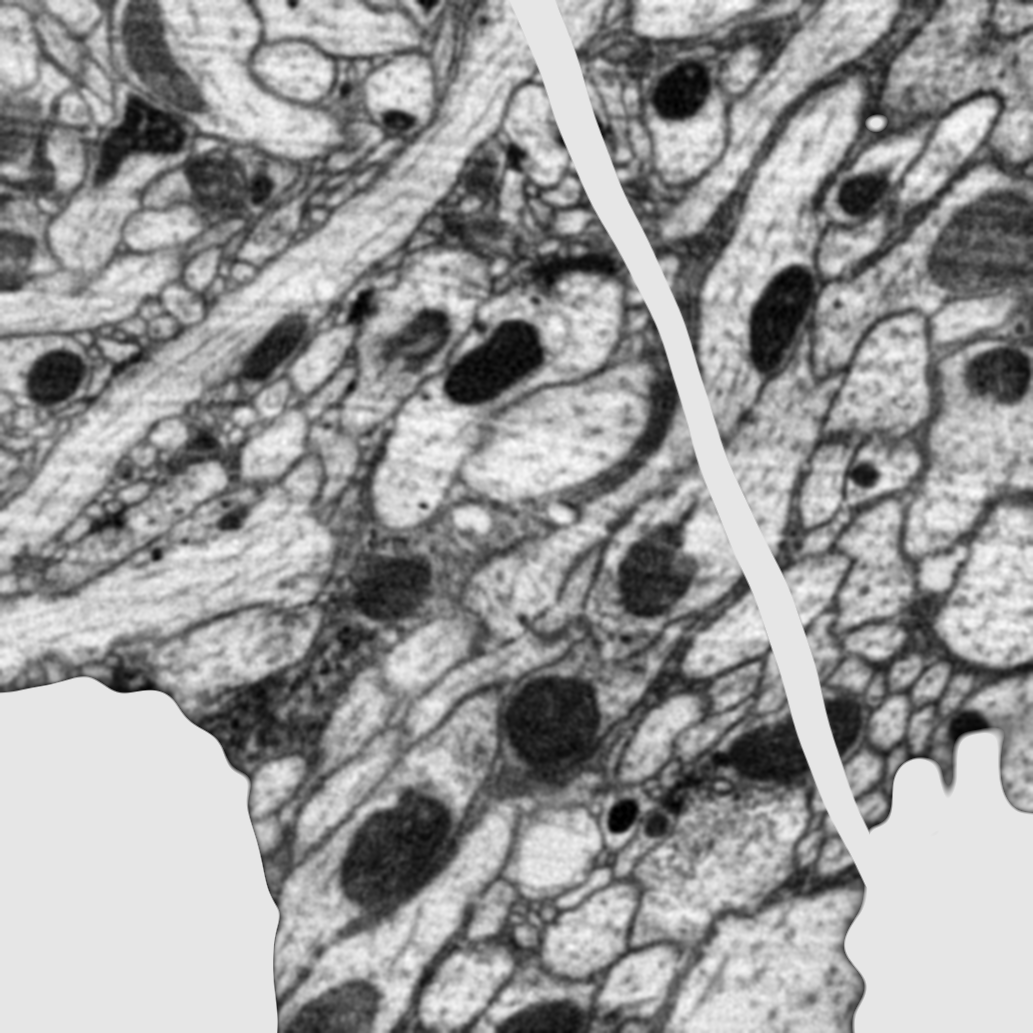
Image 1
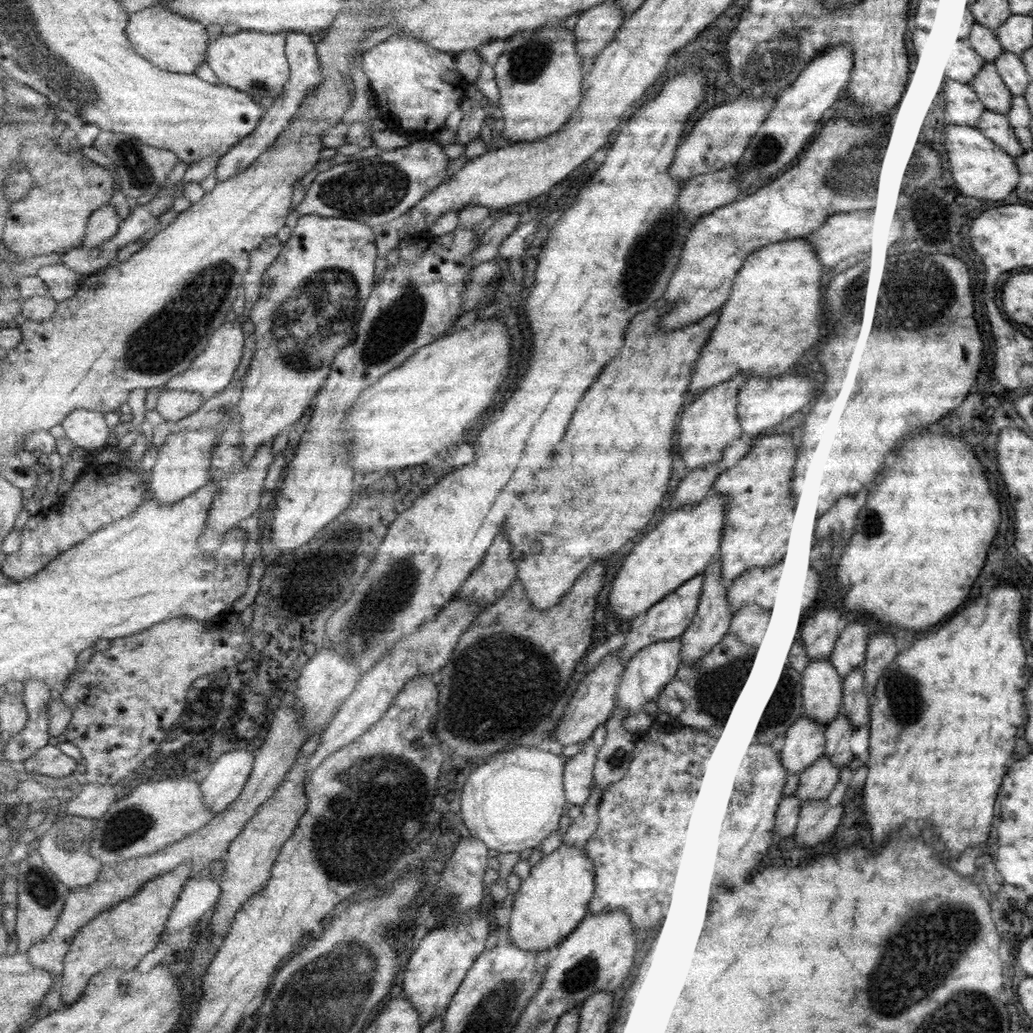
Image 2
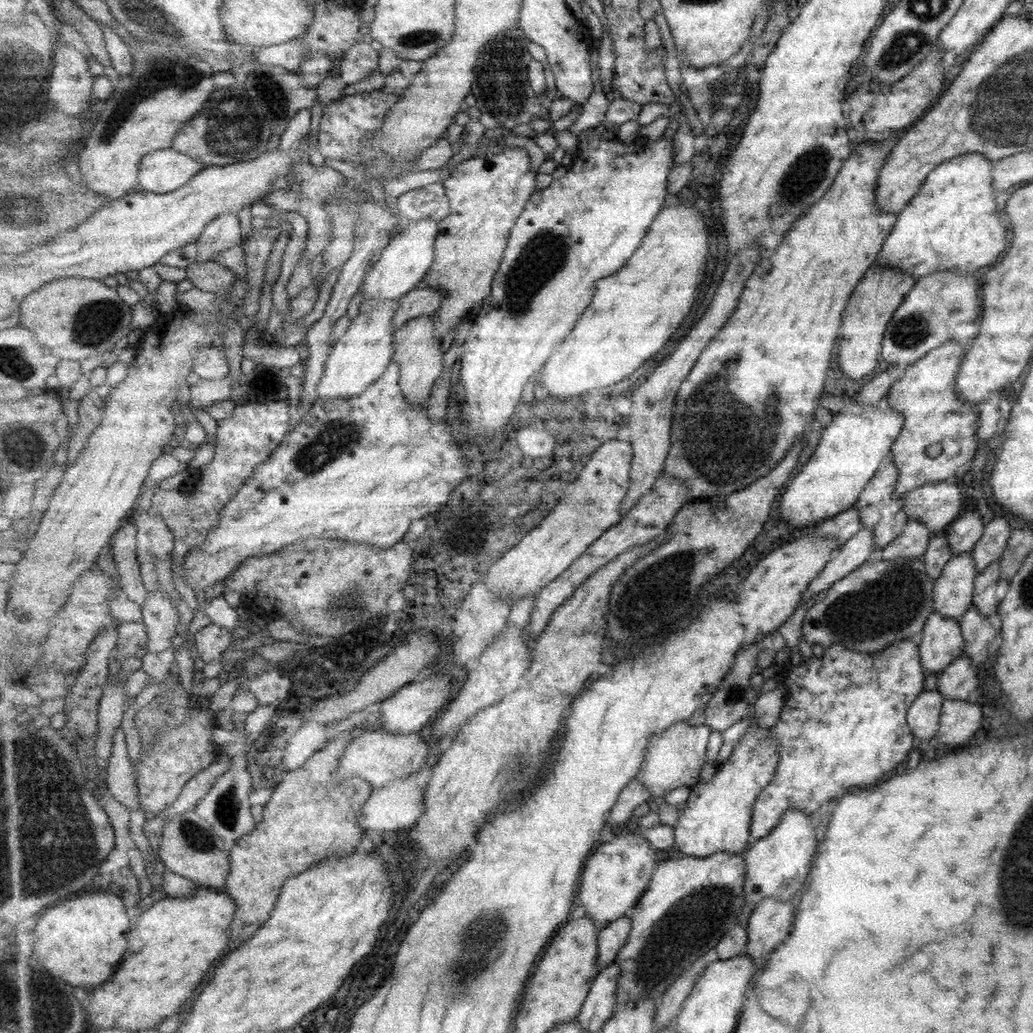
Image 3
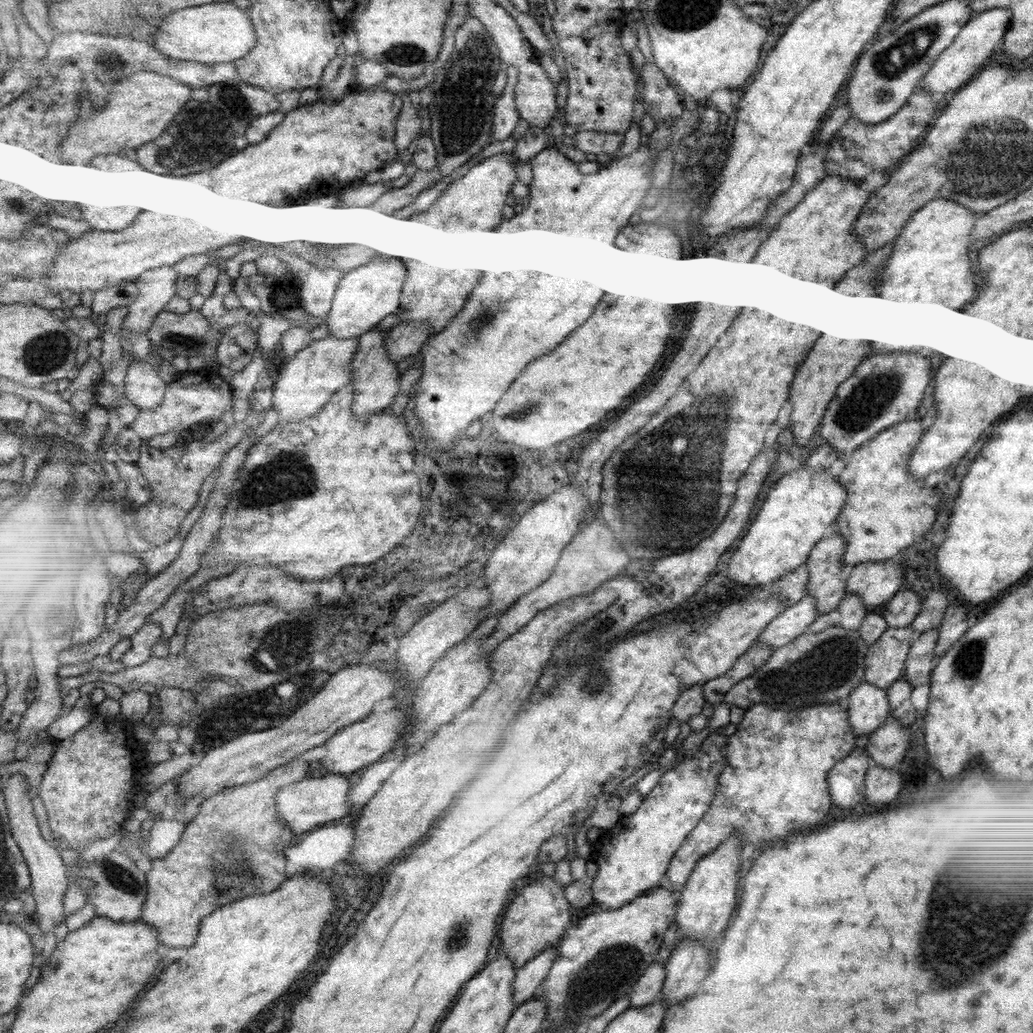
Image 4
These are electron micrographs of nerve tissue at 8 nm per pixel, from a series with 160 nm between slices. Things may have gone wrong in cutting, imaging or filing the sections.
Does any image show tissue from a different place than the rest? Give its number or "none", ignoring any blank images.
none

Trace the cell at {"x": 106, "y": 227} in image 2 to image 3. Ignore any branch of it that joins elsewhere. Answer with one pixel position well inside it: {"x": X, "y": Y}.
{"x": 225, "y": 233}

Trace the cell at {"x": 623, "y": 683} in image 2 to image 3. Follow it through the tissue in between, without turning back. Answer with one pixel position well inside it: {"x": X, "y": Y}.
{"x": 852, "y": 553}

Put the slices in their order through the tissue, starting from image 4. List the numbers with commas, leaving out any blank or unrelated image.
4, 3, 1, 2

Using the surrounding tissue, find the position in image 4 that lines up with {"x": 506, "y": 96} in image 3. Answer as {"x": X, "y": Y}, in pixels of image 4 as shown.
{"x": 466, "y": 121}

